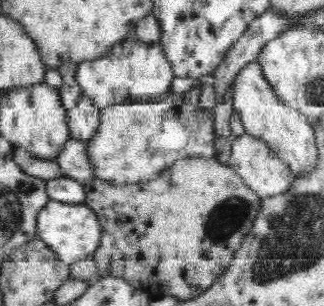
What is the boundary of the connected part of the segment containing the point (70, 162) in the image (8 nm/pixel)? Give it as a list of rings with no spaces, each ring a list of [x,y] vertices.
[[[70,139],[55,162],[62,168],[64,175],[85,183],[95,178],[87,151],[86,142]]]

